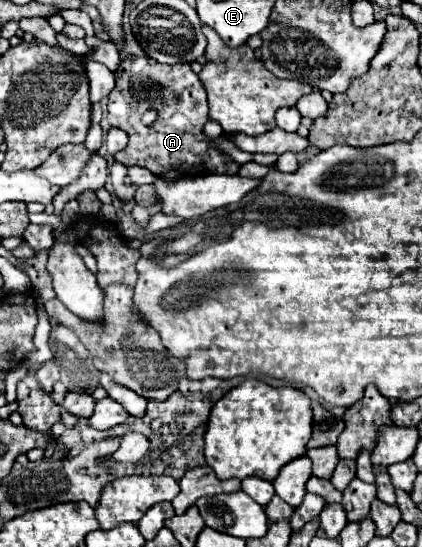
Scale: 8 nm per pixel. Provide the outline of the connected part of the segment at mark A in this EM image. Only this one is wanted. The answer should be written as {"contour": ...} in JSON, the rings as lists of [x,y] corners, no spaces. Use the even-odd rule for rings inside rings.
{"contour":[[[127,56],[115,70],[115,90],[109,94],[109,124],[125,130],[129,134],[129,144],[125,150],[115,154],[115,162],[123,166],[141,166],[151,170],[159,178],[179,178],[197,174],[235,174],[237,164],[211,146],[203,136],[203,126],[207,118],[207,96],[197,74],[191,72],[189,64],[159,64],[147,56]],[[147,110],[157,112],[153,124],[143,124],[141,118]]]}

